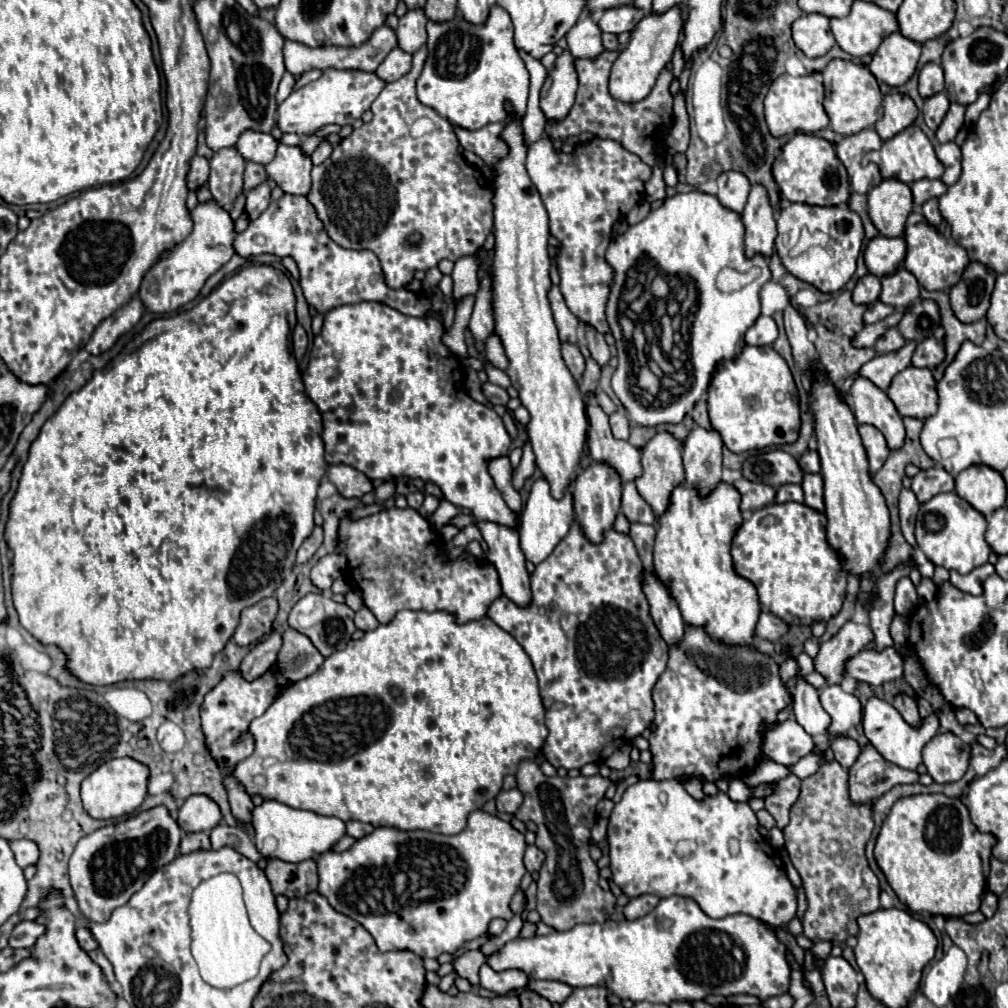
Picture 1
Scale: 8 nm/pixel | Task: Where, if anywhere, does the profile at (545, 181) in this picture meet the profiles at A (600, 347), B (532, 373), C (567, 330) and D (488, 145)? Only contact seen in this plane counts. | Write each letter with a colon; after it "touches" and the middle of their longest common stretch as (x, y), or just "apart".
A: touches (594, 328)
B: touches (537, 191)
C: touches (571, 310)
D: apart

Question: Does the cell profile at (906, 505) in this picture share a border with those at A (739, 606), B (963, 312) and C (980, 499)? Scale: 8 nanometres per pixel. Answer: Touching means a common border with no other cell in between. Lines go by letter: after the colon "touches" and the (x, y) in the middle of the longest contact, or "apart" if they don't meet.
A: apart
B: apart
C: apart

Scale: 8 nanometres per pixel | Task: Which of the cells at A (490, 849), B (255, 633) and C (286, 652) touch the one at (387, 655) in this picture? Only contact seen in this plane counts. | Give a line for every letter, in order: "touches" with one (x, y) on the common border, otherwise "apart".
A: touches (428, 829)
B: apart
C: touches (309, 674)

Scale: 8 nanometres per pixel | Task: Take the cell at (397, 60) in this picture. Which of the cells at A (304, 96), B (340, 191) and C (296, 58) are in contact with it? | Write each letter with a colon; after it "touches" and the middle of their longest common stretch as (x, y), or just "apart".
A: touches (380, 77)
B: touches (404, 73)
C: touches (384, 57)

